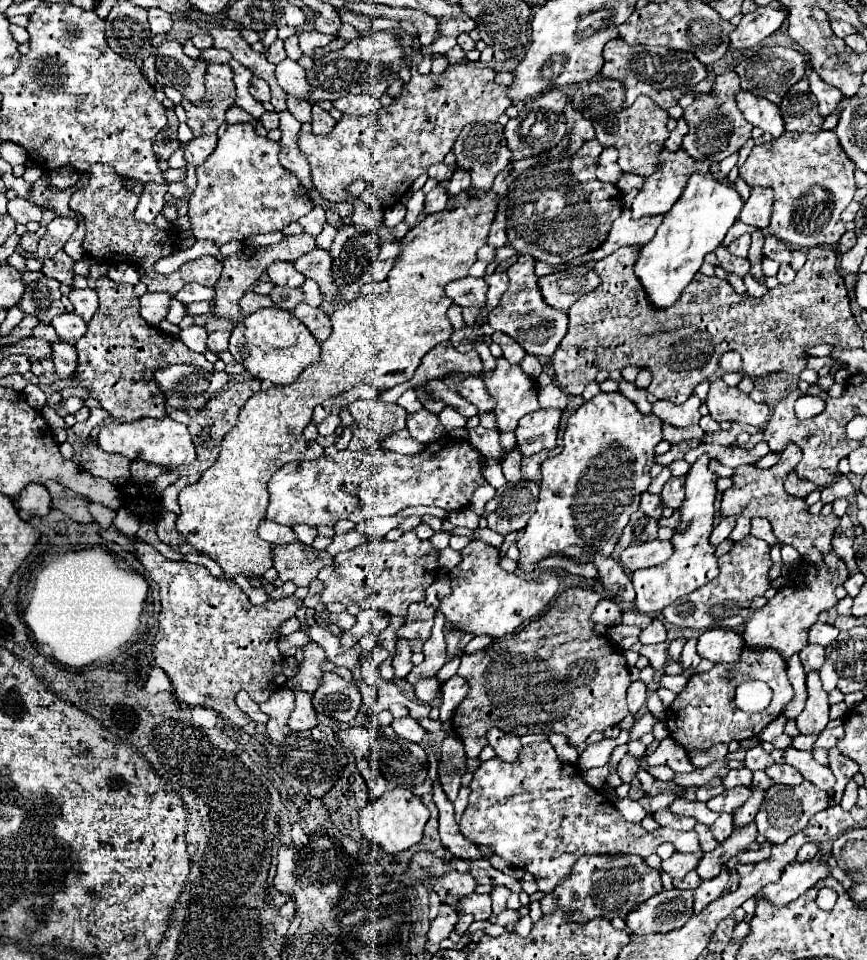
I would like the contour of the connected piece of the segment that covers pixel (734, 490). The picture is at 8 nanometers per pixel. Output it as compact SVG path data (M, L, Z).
M789 443L783 449L779 463L773 465L771 469L759 469L755 465L735 467L735 473L731 477L733 487L727 489L723 493L723 499L721 499L721 519L727 519L727 517L749 517L749 519L767 517L779 543L787 543L787 545L795 547L809 565L823 565L823 557L827 553L833 553L831 539L833 539L835 529L839 527L839 517L835 513L811 515L809 505L805 503L803 497L793 497L785 491L783 483L785 483L787 475L797 467L799 459L801 459L799 447L795 443Z

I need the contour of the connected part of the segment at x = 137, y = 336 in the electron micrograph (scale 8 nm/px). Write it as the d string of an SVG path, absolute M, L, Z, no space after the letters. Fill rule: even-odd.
M103 275L97 279L97 293L99 309L87 325L87 333L75 343L75 349L79 353L77 371L73 373L73 379L59 377L55 383L51 383L51 389L89 389L89 397L97 399L117 423L131 423L143 417L167 417L163 391L159 389L159 383L155 379L145 379L145 371L157 371L177 363L215 371L213 363L207 361L203 353L191 351L179 337L167 335L149 325L139 313L139 297L135 295L133 285L113 283L107 275Z

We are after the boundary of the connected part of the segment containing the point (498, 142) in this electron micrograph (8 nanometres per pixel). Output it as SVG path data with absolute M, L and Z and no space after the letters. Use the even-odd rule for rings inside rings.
M499 123L467 125L457 137L457 141L453 145L453 153L457 157L457 167L471 175L471 187L479 189L479 191L489 191L495 175L499 171L503 171L507 167L507 163L511 161L507 141L503 135L503 125L499 125Z

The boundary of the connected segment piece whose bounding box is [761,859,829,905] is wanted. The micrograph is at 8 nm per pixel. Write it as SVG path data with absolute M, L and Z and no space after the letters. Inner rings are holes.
M817 859L805 863L789 863L777 883L769 883L761 889L761 899L773 905L791 903L825 877L829 877L829 865L819 863Z

